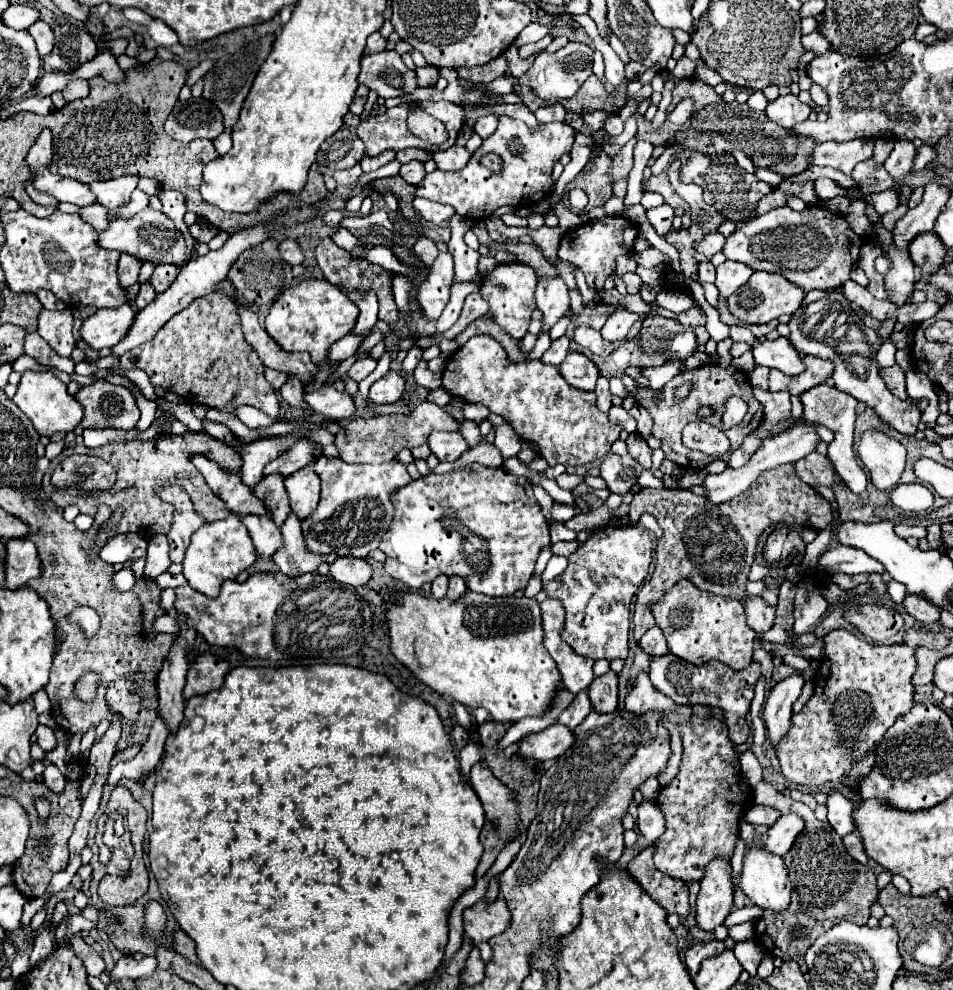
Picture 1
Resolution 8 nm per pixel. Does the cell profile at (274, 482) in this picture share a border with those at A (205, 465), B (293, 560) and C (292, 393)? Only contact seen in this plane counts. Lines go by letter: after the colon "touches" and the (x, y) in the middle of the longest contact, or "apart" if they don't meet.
A: touches (259, 498)
B: touches (285, 520)
C: apart

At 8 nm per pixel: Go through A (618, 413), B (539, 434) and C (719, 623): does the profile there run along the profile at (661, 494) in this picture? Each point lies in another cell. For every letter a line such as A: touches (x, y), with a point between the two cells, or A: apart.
A: apart
B: apart
C: touches (705, 591)

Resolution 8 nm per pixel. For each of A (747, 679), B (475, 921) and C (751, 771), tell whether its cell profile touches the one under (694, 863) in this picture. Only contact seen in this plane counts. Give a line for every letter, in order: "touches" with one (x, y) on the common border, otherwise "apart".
A: touches (728, 735)
B: apart
C: touches (742, 774)

